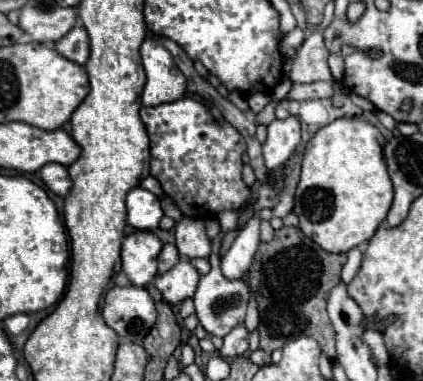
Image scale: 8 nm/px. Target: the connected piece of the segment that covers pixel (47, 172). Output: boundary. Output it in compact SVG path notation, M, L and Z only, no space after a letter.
M46 163L40 169L40 177L42 177L44 185L60 197L66 197L66 193L72 187L72 181L70 181L70 175L68 175L66 167L60 165L60 163Z

